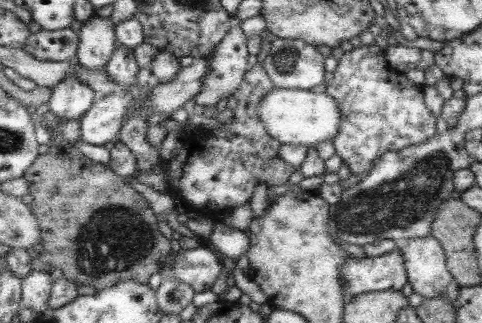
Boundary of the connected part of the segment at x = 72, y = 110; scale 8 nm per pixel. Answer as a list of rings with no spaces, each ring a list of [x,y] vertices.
[[[68,76],[53,89],[49,107],[60,119],[78,121],[92,109],[97,96],[78,76]]]

